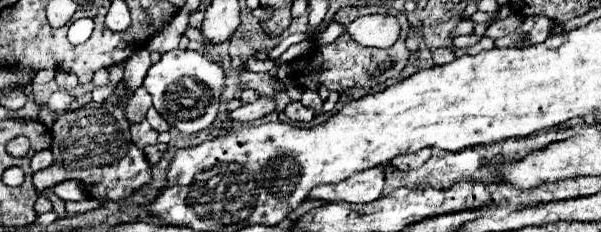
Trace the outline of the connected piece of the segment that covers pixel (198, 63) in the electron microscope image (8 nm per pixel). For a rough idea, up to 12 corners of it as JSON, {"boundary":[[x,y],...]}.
{"boundary":[[169,51],[143,87],[181,133],[209,129],[225,73],[197,51]]}

